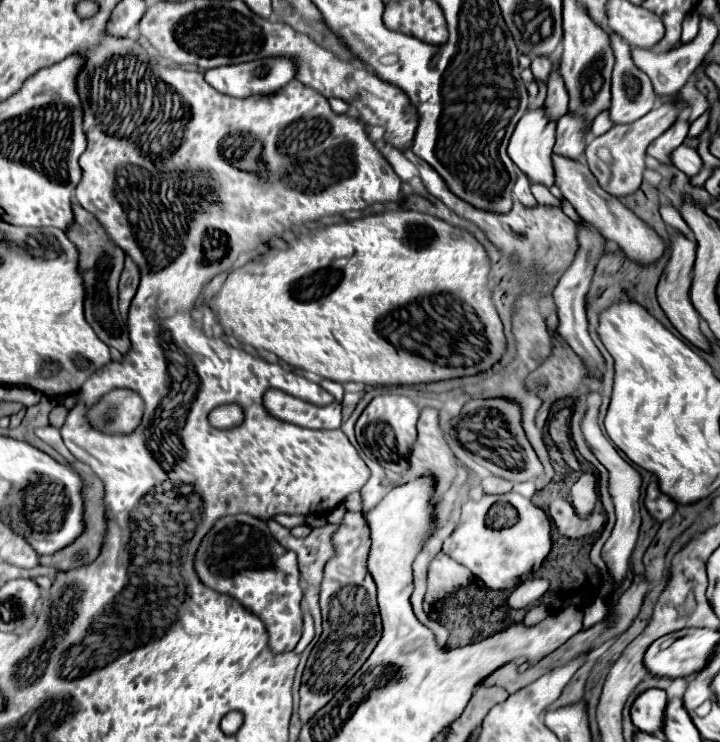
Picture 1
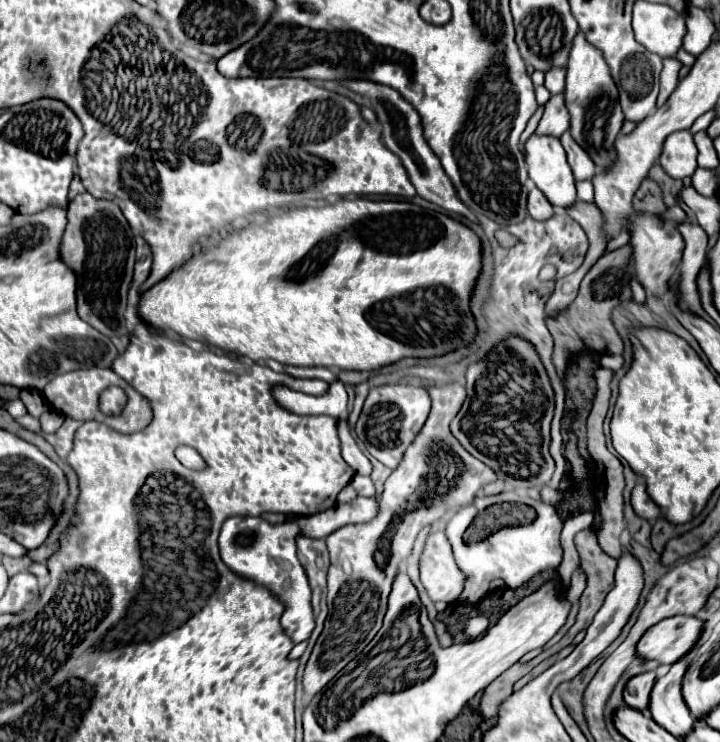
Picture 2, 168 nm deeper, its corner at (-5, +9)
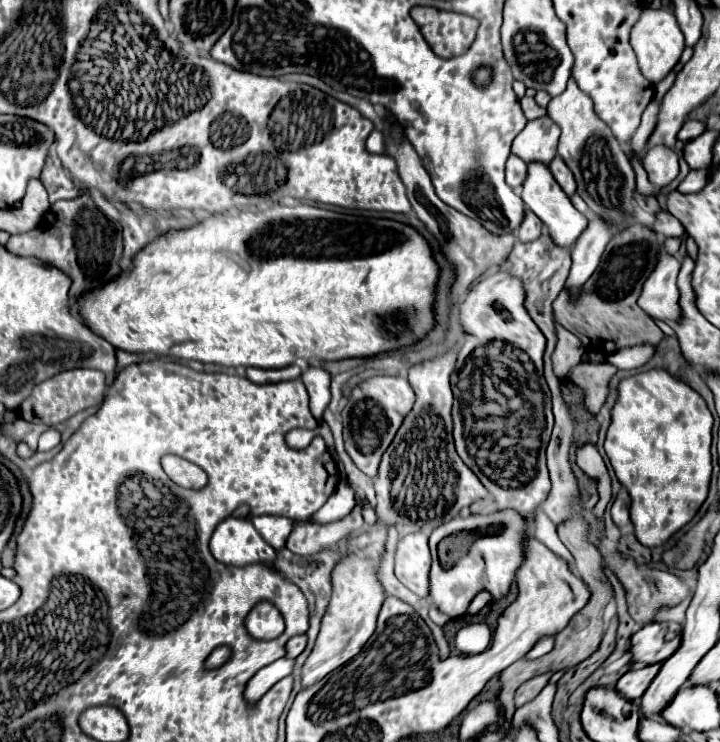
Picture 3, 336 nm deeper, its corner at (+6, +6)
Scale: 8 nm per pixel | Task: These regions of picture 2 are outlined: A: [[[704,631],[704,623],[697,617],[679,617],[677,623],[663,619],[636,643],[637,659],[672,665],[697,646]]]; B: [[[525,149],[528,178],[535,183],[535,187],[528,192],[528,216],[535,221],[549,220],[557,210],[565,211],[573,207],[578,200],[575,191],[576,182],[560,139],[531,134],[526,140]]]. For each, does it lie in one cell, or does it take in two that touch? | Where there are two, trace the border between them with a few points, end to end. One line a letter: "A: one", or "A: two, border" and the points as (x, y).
A: one
B: two, border (536, 186), (544, 198), (557, 209)

